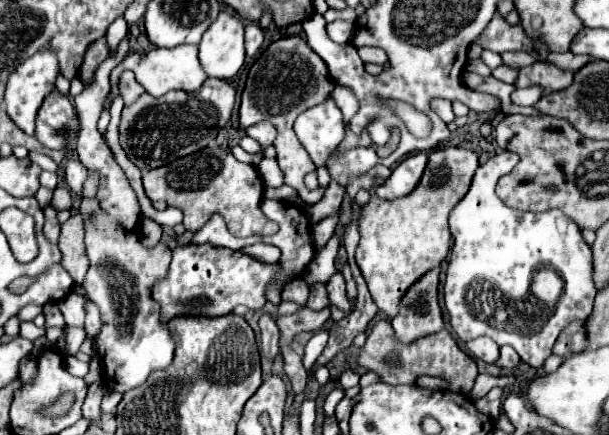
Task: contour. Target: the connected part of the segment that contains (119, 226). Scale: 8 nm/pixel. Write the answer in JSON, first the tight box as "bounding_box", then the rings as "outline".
{"bounding_box":[75,51,173,393],"outline":[[[121,51],[117,57],[107,57],[93,73],[91,83],[83,87],[79,95],[75,95],[75,111],[81,121],[81,133],[77,139],[77,155],[79,161],[87,167],[91,175],[97,175],[97,193],[91,199],[81,199],[81,217],[85,223],[85,247],[87,247],[87,257],[89,257],[89,271],[85,275],[83,287],[87,291],[87,297],[101,309],[101,331],[95,337],[95,351],[101,357],[103,363],[103,385],[111,391],[125,393],[129,389],[135,389],[147,381],[147,377],[153,371],[165,369],[173,361],[173,337],[167,331],[165,325],[159,321],[161,309],[157,309],[157,301],[151,297],[151,287],[165,277],[171,261],[171,249],[165,243],[157,243],[155,247],[145,247],[139,237],[139,221],[141,221],[141,209],[135,191],[131,189],[125,173],[121,167],[115,163],[109,147],[103,141],[103,135],[97,131],[97,121],[103,111],[103,103],[109,95],[109,71],[123,59]]]}

